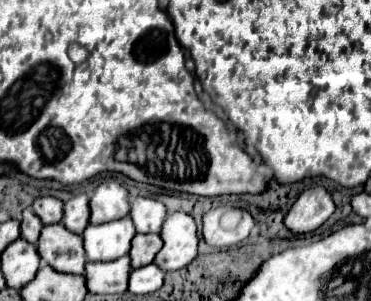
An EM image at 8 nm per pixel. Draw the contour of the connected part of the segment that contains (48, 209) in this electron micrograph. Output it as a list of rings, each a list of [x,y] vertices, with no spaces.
[[[43,196],[33,202],[33,212],[43,224],[57,224],[63,220],[63,202],[53,196]]]

